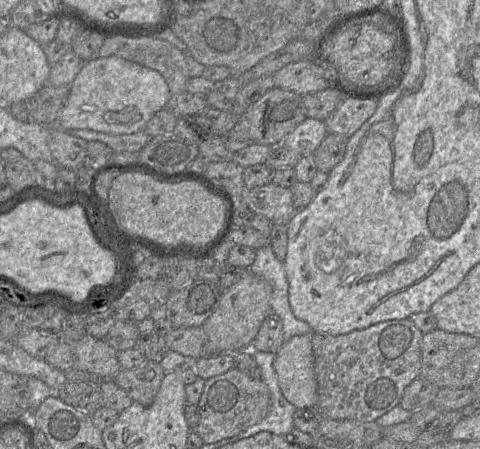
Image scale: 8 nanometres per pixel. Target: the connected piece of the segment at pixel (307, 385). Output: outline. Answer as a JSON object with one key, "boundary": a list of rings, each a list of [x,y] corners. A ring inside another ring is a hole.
{"boundary":[[[312,334],[291,337],[275,355],[274,370],[284,397],[296,408],[317,408]]]}

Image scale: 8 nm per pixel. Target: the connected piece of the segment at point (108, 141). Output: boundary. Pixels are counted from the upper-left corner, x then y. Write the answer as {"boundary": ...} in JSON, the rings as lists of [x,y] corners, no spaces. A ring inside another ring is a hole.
{"boundary":[[[73,130],[69,132],[87,142],[100,141],[114,152],[138,153],[151,139],[151,136],[145,130],[121,135],[107,134],[93,130]]]}

